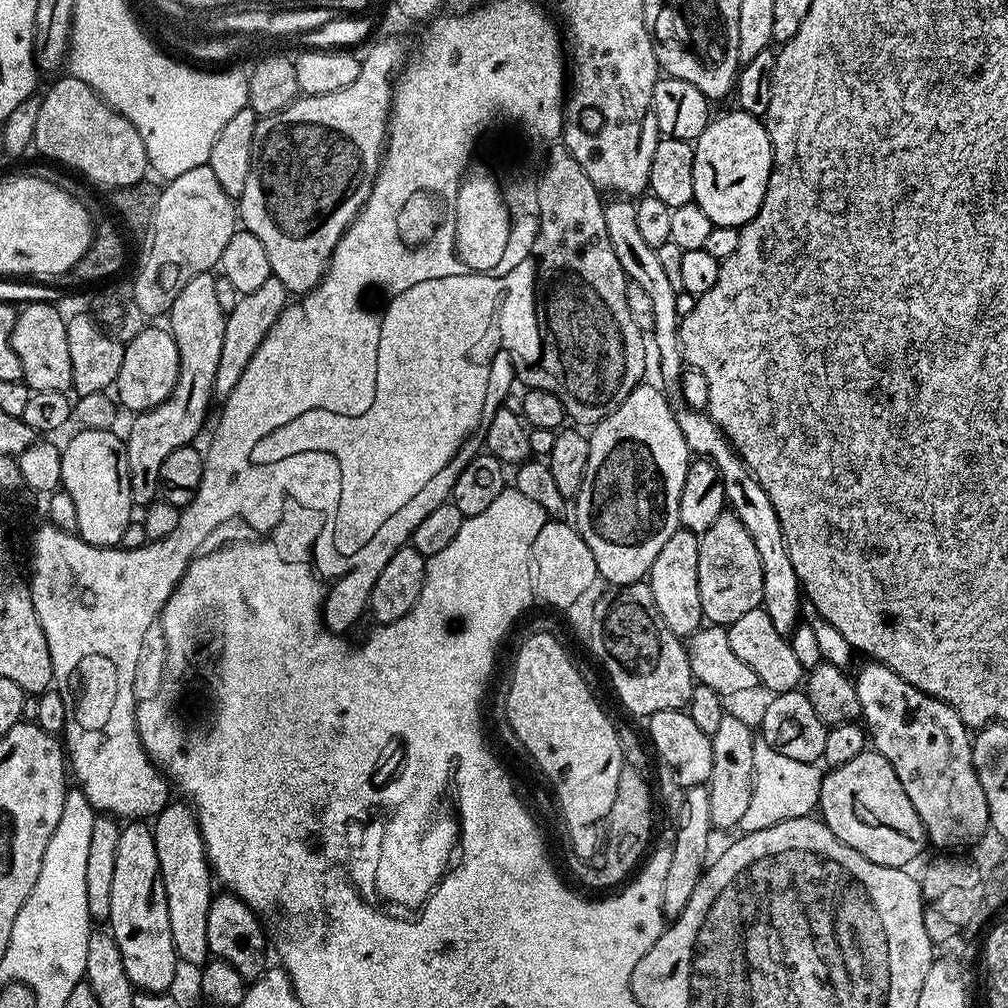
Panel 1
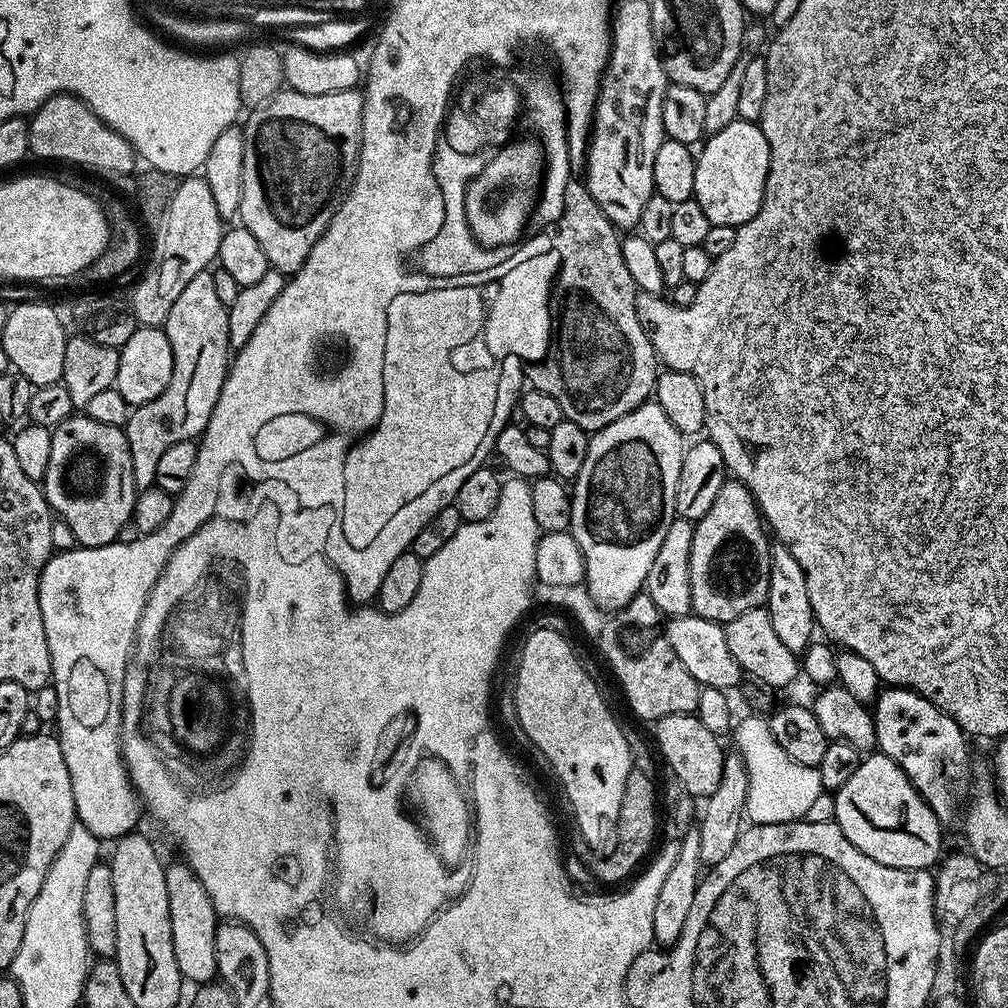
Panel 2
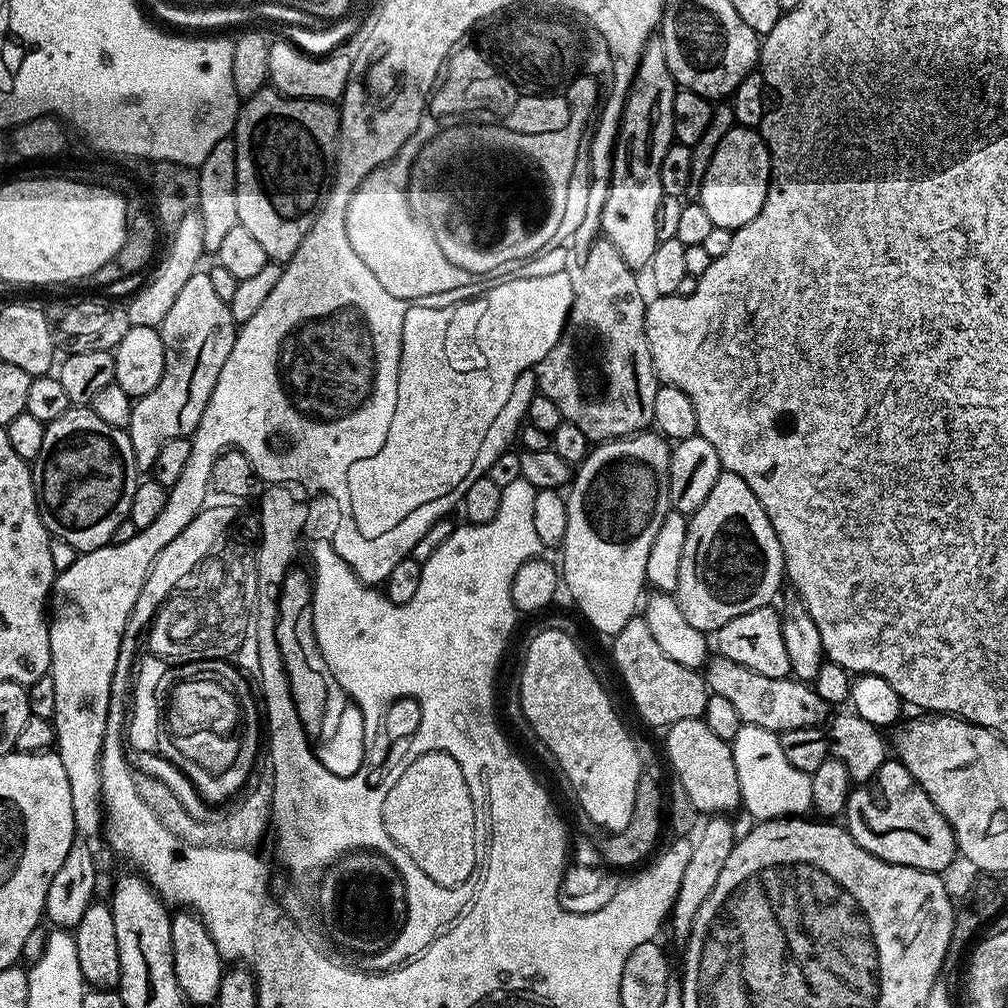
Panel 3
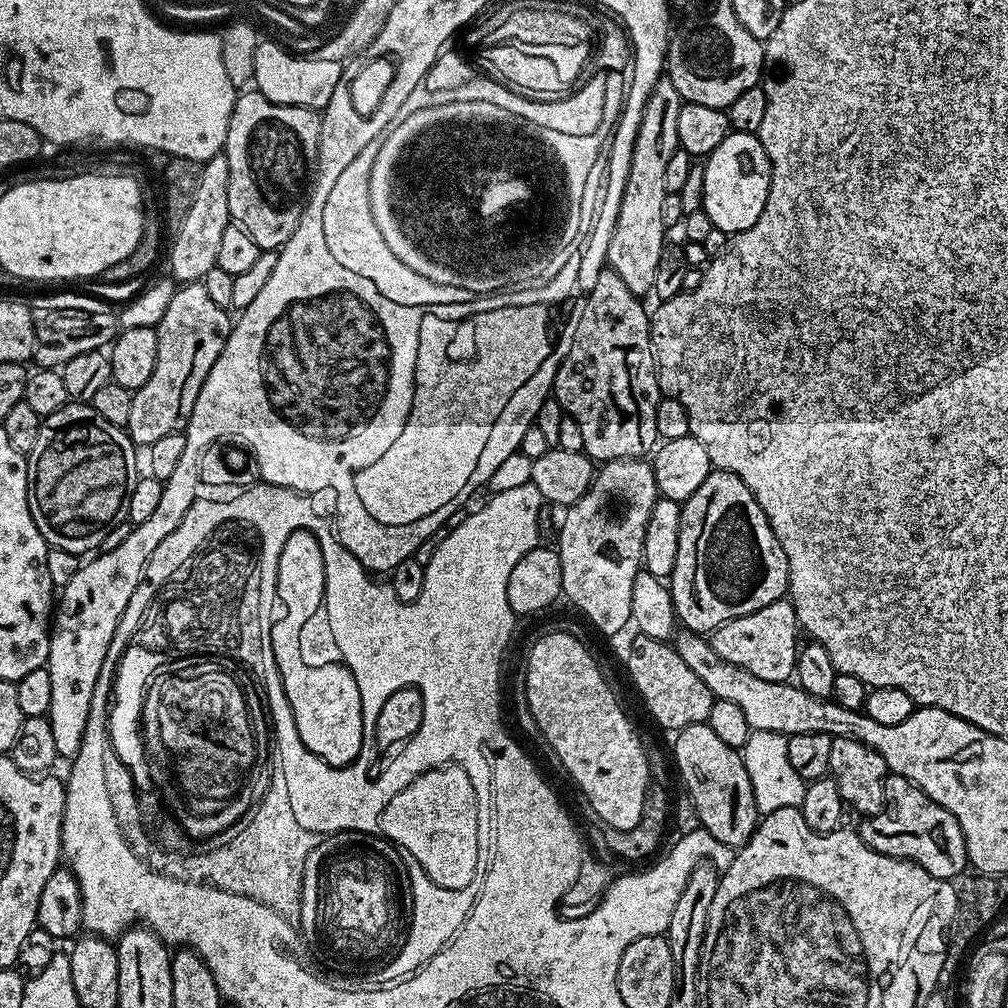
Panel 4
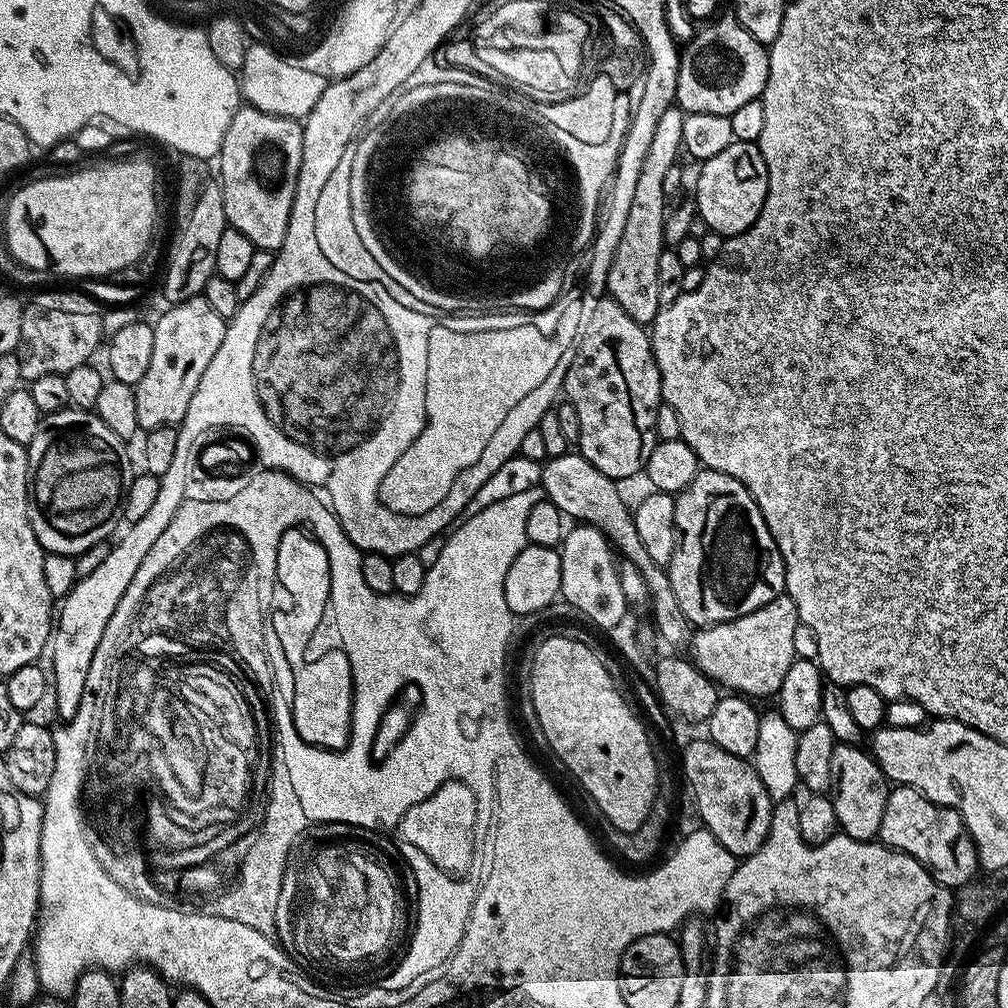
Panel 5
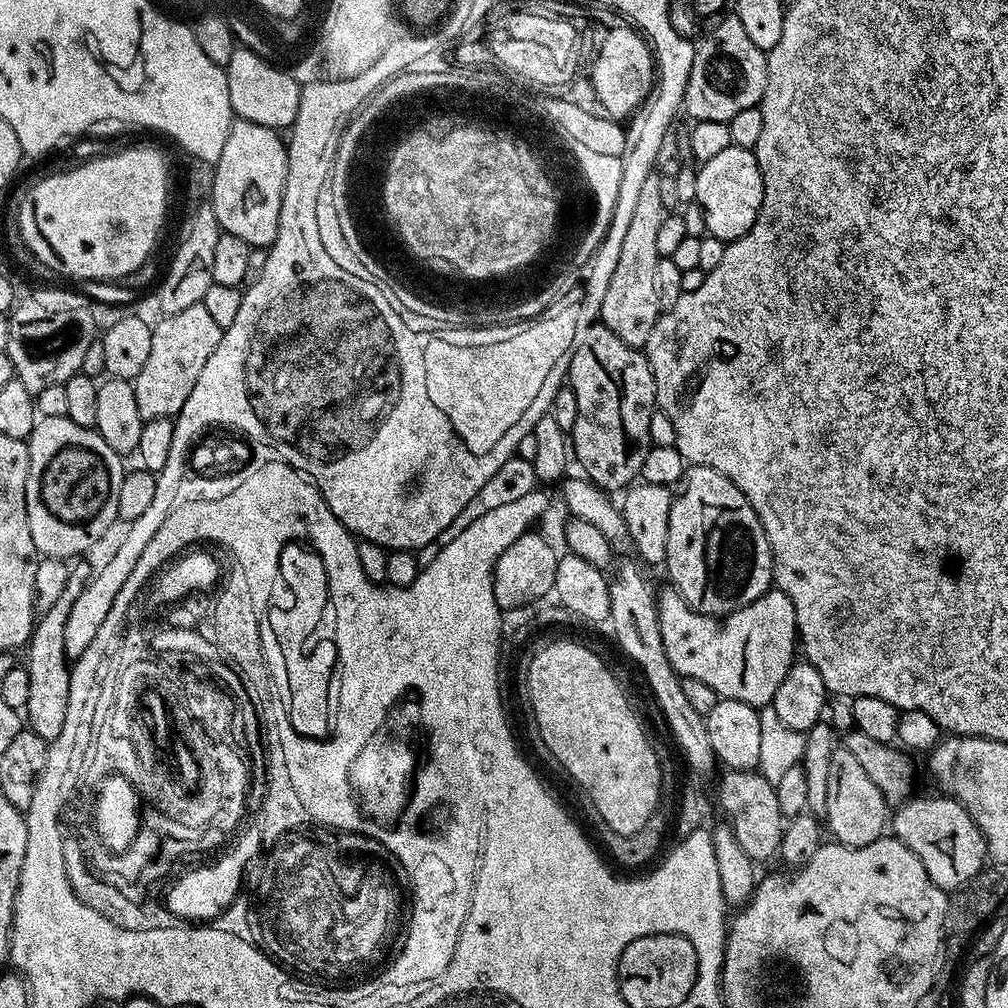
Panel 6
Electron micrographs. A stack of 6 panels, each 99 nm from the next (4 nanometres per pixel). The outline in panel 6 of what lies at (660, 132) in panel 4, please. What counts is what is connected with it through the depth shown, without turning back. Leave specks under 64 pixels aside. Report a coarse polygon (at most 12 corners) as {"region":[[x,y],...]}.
{"region":[[660,176],[646,178],[599,323],[643,349],[662,311]]}

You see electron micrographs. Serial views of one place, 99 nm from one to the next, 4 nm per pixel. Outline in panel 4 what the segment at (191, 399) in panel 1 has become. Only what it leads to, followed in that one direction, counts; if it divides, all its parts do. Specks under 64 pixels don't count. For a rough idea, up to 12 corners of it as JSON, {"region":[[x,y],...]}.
{"region":[[203,282],[180,284],[156,325],[158,362],[127,433],[183,432],[232,333]]}

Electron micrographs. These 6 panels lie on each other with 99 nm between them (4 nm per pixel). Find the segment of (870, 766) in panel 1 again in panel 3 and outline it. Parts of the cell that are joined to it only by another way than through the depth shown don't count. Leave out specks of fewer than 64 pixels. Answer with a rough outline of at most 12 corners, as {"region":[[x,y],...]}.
{"region":[[900,760],[853,787],[843,819],[862,850],[937,874],[956,835]]}

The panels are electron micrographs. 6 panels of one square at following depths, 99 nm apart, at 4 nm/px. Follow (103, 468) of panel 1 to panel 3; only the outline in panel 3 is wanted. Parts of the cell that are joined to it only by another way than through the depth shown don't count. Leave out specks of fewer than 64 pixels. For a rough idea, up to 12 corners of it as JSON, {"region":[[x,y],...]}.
{"region":[[91,407],[31,465],[49,537],[109,543],[138,483],[127,431]]}

